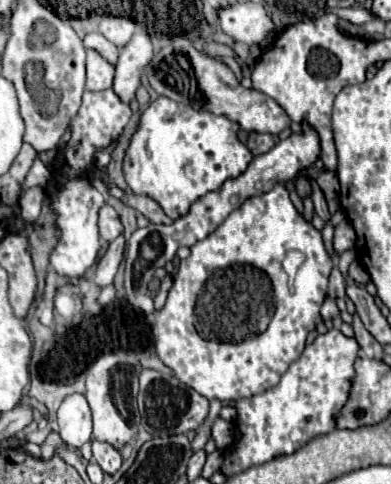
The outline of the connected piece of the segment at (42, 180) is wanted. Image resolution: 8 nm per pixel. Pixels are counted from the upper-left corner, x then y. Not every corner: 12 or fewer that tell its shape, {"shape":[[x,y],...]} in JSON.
{"shape":[[36,158],[22,184],[23,194],[31,184],[46,186],[51,171]]}

